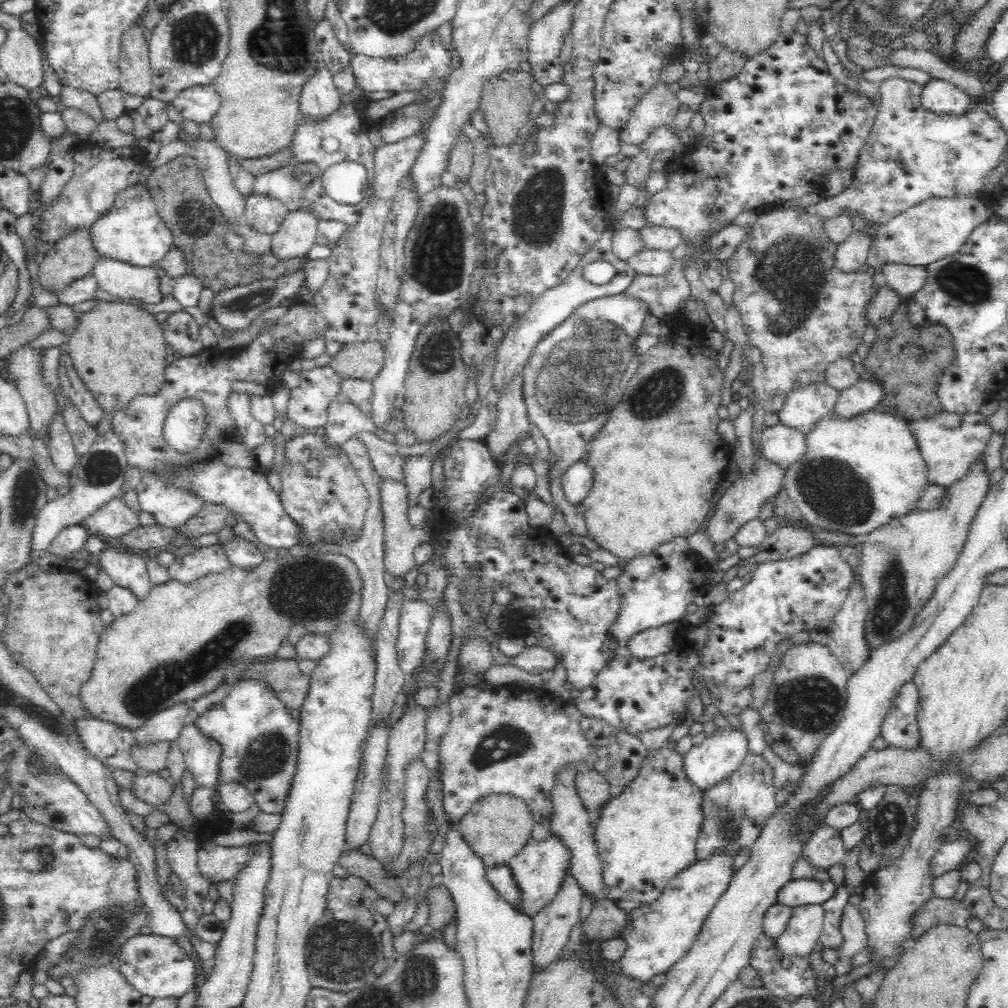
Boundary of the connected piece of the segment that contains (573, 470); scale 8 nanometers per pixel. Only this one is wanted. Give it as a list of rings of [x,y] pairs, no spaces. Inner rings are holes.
[[[584,460],[576,461],[560,476],[560,487],[562,487],[564,499],[573,507],[580,504],[589,495],[592,480],[590,467],[586,466]]]

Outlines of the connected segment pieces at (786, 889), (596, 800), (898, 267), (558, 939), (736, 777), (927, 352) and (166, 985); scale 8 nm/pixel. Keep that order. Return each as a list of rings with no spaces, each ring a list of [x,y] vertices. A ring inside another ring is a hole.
[[[798,878],[792,879],[790,882],[786,883],[781,891],[778,892],[777,902],[780,904],[785,904],[792,908],[798,905],[808,905],[808,904],[824,904],[829,901],[837,893],[837,888],[842,885],[836,886],[833,881],[826,880],[826,882],[817,882],[813,878]]]
[[[594,769],[578,771],[574,784],[582,805],[590,813],[598,810],[614,792],[604,777]]]
[[[885,263],[879,271],[883,272],[887,284],[904,299],[918,292],[927,277],[927,270],[924,266]]]
[[[572,875],[565,876],[561,890],[557,892],[554,900],[531,916],[533,922],[532,950],[533,970],[544,970],[552,962],[559,959],[560,952],[568,944],[570,929],[578,922],[583,891],[577,880]]]
[[[749,753],[742,761],[740,768],[724,780],[708,786],[702,792],[702,826],[696,842],[694,859],[701,861],[713,858],[714,855],[726,855],[733,860],[734,856],[756,842],[766,820],[774,814],[777,788],[773,783],[773,768],[759,754]]]
[[[900,304],[894,318],[882,323],[877,330],[876,339],[865,359],[865,367],[873,372],[871,377],[878,378],[884,385],[887,394],[885,405],[893,408],[894,414],[907,420],[938,414],[942,408],[934,394],[934,380],[955,356],[946,327],[932,326],[920,335],[915,334],[903,322],[903,307]]]
[[[144,931],[128,938],[116,951],[116,964],[126,980],[144,996],[153,999],[180,999],[202,980],[200,966],[186,955],[175,937],[165,937]]]

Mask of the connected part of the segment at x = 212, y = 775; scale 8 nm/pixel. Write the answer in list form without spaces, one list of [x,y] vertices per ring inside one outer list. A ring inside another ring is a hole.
[[[186,721],[176,741],[197,786],[215,788],[221,775],[222,745],[206,736],[193,721]]]

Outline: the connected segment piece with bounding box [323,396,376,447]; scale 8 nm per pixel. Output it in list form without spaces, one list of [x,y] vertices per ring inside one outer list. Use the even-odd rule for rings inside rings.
[[[344,396],[334,398],[327,408],[327,422],[323,429],[325,436],[329,437],[328,443],[342,447],[342,444],[354,434],[362,430],[374,431],[375,425],[372,421],[362,415],[362,411],[354,406]]]

